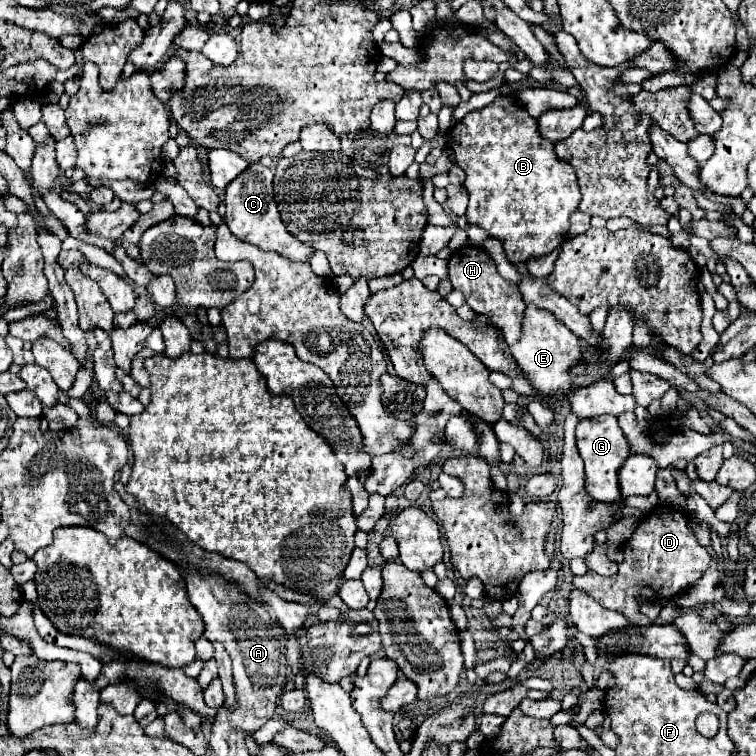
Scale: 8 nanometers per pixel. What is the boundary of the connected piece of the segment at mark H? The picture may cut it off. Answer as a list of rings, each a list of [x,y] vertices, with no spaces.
[[[466,245],[458,251],[454,251],[450,261],[448,261],[448,273],[450,273],[452,287],[456,291],[464,293],[468,307],[474,309],[476,313],[488,315],[490,321],[498,329],[502,329],[508,345],[514,345],[518,341],[518,337],[522,337],[520,329],[522,329],[522,315],[524,315],[524,309],[526,309],[522,295],[516,287],[512,287],[506,279],[500,277],[500,273],[496,271],[494,259],[484,249],[474,247],[474,245]]]

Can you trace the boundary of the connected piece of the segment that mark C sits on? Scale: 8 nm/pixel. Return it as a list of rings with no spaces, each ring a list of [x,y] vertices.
[[[260,161],[250,163],[250,167],[246,171],[242,171],[242,175],[238,175],[238,179],[234,179],[226,187],[226,195],[224,195],[226,217],[224,217],[224,221],[240,241],[252,243],[264,251],[276,251],[282,257],[292,259],[292,261],[306,261],[314,249],[310,245],[296,241],[284,227],[280,213],[276,209],[276,203],[274,203],[272,177],[274,177],[272,171],[268,167],[264,167]]]

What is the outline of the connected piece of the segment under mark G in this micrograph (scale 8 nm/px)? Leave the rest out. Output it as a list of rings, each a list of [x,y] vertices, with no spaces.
[[[602,415],[598,419],[582,419],[576,427],[576,445],[580,457],[584,461],[584,479],[586,493],[598,503],[618,503],[622,501],[622,493],[618,491],[618,467],[628,459],[630,445],[618,425],[614,415]]]

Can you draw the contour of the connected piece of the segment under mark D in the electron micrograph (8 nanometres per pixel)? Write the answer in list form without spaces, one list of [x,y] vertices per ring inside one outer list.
[[[656,511],[646,515],[632,537],[622,545],[624,559],[618,563],[618,573],[602,577],[594,571],[574,577],[574,587],[584,589],[602,607],[622,613],[632,625],[650,625],[650,619],[640,611],[642,603],[664,603],[682,591],[688,591],[710,567],[710,553],[698,543],[692,529],[690,515],[686,511],[674,511],[674,519],[658,515]]]

